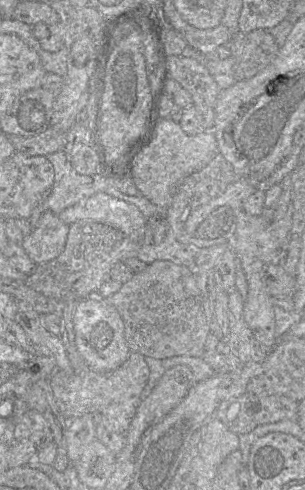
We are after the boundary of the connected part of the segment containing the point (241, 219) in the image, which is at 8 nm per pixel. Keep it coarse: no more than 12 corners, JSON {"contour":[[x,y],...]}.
{"contour":[[219,153],[180,182],[169,229],[199,248],[230,243],[248,286],[244,320],[277,344],[264,267],[279,247],[244,199],[262,184]]}

